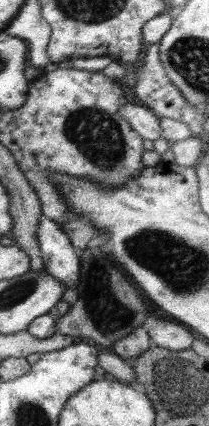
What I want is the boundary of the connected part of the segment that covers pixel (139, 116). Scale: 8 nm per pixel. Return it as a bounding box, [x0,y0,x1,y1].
[119,100,161,141]

